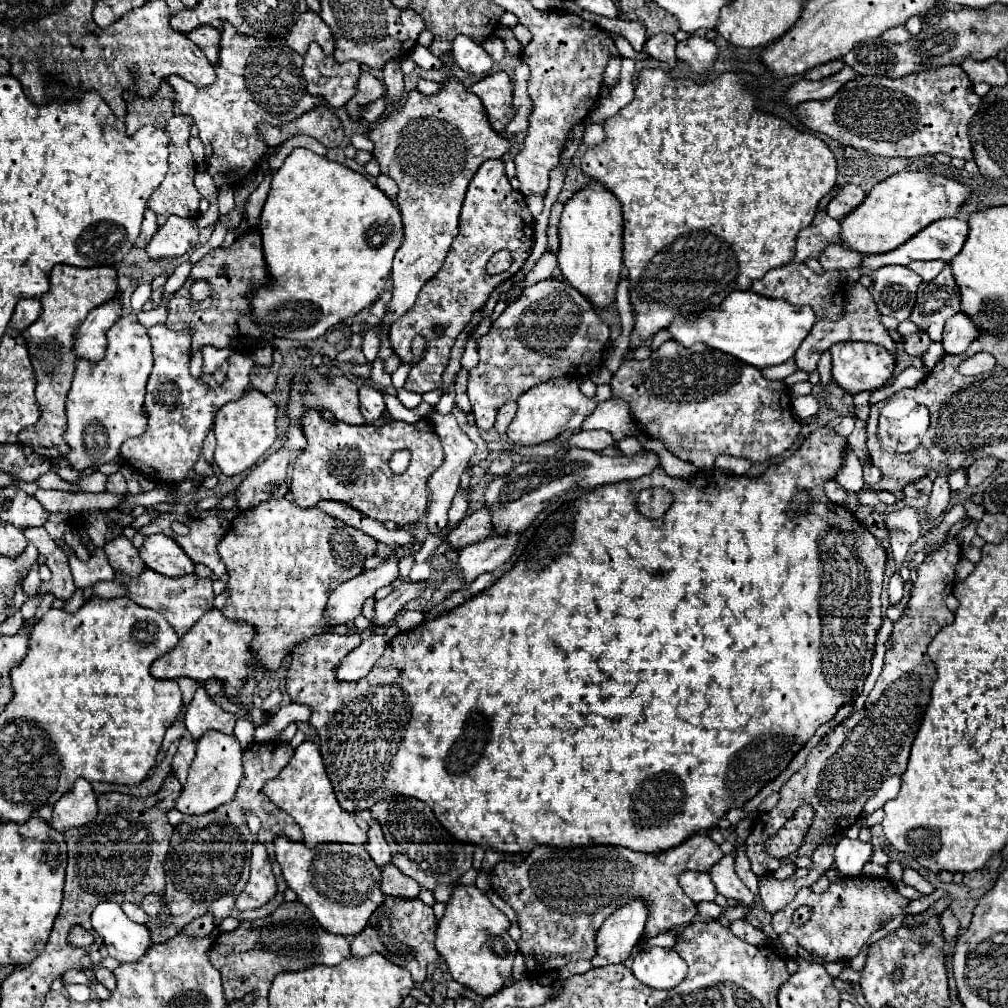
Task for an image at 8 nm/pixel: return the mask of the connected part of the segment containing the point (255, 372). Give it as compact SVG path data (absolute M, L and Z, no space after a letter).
M254 366L250 372L250 382L256 390L268 394L276 388L276 374L278 374L278 368L274 366Z

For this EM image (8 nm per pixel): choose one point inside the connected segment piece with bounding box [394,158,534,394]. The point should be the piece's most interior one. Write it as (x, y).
(494, 217)

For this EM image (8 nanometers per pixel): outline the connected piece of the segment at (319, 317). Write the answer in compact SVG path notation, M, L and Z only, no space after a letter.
M294 148L282 168L274 172L258 230L262 234L264 258L272 284L258 290L252 298L254 322L264 332L270 330L270 338L294 340L320 338L338 322L346 322L370 306L384 290L392 270L392 258L400 242L404 242L400 210L378 186L366 176L306 148Z

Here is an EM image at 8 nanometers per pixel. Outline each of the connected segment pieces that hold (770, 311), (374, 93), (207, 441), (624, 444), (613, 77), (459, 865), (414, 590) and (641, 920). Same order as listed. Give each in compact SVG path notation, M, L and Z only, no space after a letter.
M752 290L746 292L732 292L728 294L720 306L714 306L710 310L702 310L696 316L678 316L670 326L668 332L676 342L682 346L694 346L696 342L702 342L714 350L720 350L724 354L730 354L750 366L756 368L768 368L782 364L794 356L794 350L802 344L802 340L808 336L810 328L814 326L816 316L810 306L792 306L786 300L778 298L766 298Z
M362 72L362 76L360 76L360 82L358 82L358 92L356 92L356 96L352 98L352 100L348 100L348 112L350 112L350 116L354 118L354 120L360 120L360 114L358 114L358 108L362 106L362 104L366 104L366 102L372 102L372 100L378 100L378 98L382 98L384 96L384 84L376 78L376 76L372 76L370 72Z
M210 428L206 438L204 438L204 458L208 464L212 464L212 456L214 456L214 448L216 448L216 438L214 438L214 430Z
M626 436L618 442L618 448L624 452L624 454L634 454L640 450L640 442L634 438L634 436Z
M622 56L610 58L610 62L608 62L608 66L606 66L606 72L604 72L604 84L606 84L608 88L612 88L612 86L618 82L620 64L622 64Z
M394 796L376 802L372 808L372 818L382 824L382 832L390 844L394 862L406 876L414 878L420 886L432 890L438 884L456 884L458 878L470 870L474 844L456 840L434 816L432 808L414 798Z
M418 582L418 584L402 584L398 586L392 594L388 594L384 600L376 600L376 606L374 606L374 618L372 622L374 624L388 624L394 620L396 612L412 598L420 596L422 590L426 588L426 582Z
M636 898L614 910L602 924L596 934L596 956L592 958L592 966L620 964L624 962L634 944L642 938L644 926L650 918L650 906Z

